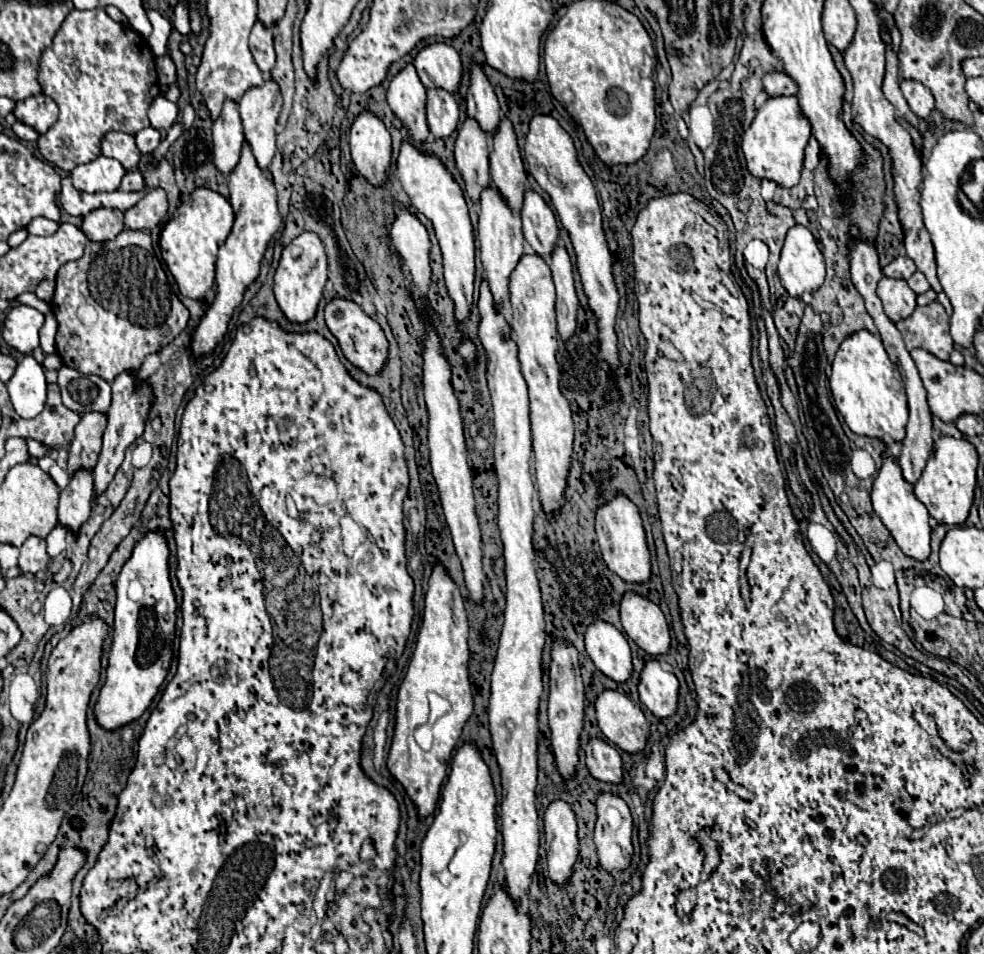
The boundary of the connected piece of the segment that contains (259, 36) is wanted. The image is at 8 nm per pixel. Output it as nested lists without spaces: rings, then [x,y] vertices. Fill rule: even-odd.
[[[257,21],[249,35],[249,49],[255,57],[255,63],[259,65],[263,75],[269,75],[269,71],[275,65],[275,51],[273,51],[273,27],[265,27],[261,21]]]

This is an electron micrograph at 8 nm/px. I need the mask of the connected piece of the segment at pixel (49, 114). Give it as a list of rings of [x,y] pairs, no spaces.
[[[37,95],[37,97],[29,97],[29,99],[19,101],[13,113],[25,125],[31,125],[35,131],[45,133],[57,121],[59,107],[51,97]]]

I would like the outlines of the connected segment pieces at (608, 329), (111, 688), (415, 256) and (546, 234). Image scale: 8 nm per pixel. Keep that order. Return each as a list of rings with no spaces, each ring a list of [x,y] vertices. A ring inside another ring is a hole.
[[[535,115],[529,123],[529,137],[525,141],[525,159],[529,163],[529,171],[535,181],[549,193],[559,221],[569,231],[569,237],[577,255],[577,269],[581,273],[585,295],[589,297],[589,305],[599,317],[599,341],[603,345],[603,359],[611,365],[611,371],[617,369],[617,335],[615,335],[615,317],[619,309],[619,295],[613,283],[611,273],[611,253],[605,241],[605,233],[601,227],[601,207],[597,203],[595,187],[583,167],[577,161],[577,151],[571,135],[553,119],[551,115]]]
[[[161,529],[147,531],[117,577],[115,631],[109,651],[107,679],[95,705],[97,723],[103,729],[119,729],[143,715],[157,695],[171,665],[177,601],[169,579],[169,547]]]
[[[401,211],[395,217],[389,235],[393,241],[393,251],[405,259],[405,271],[409,271],[411,275],[415,297],[415,285],[419,285],[419,289],[427,289],[427,285],[431,283],[431,241],[427,229],[419,223],[415,215],[411,215],[409,211]]]
[[[533,189],[525,191],[521,219],[523,219],[523,235],[527,243],[535,249],[535,253],[543,253],[543,257],[549,259],[551,249],[555,247],[559,235],[557,221],[549,205]]]

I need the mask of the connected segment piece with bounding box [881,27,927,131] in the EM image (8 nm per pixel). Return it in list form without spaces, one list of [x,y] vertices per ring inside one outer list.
[[[885,27],[881,29],[881,39],[883,39],[883,43],[885,43],[885,57],[887,57],[885,79],[883,79],[883,93],[885,93],[885,97],[897,107],[897,111],[899,111],[901,117],[903,117],[909,125],[913,125],[915,129],[921,131],[923,123],[927,123],[927,121],[921,119],[921,117],[917,117],[917,115],[909,109],[909,105],[907,105],[907,101],[905,101],[901,89],[899,89],[899,73],[897,73],[899,61],[897,61],[897,53],[893,51],[891,35],[889,35],[889,31],[887,31]]]

